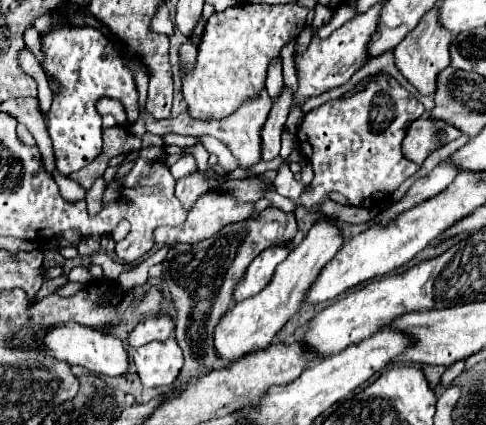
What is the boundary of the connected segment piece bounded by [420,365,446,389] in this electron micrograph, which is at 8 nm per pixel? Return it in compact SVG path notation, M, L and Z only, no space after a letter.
M422 365L420 369L424 371L424 375L426 375L426 379L428 379L428 385L430 385L430 389L436 389L436 385L440 383L440 377L442 377L442 373L446 371L446 367L432 367L432 365Z

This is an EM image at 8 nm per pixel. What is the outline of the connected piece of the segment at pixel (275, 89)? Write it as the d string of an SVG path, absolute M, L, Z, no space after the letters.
M276 57L268 65L268 79L266 79L266 89L268 89L272 99L280 93L282 83L284 83L282 81L282 57Z

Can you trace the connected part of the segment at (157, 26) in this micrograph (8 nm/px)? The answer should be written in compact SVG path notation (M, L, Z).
M166 3L158 5L158 9L154 13L154 19L152 19L152 25L150 25L150 31L152 33L166 33L166 35L174 33L174 25L168 19L168 7L166 7Z

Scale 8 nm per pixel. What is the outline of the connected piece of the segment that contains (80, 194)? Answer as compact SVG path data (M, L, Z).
M54 169L54 181L58 183L58 187L60 187L60 193L62 193L62 197L66 199L66 201L80 201L80 199L84 199L84 195L86 195L86 191L82 189L82 187L78 187L74 181L70 181L68 177L64 177L64 175L60 175L56 169Z

